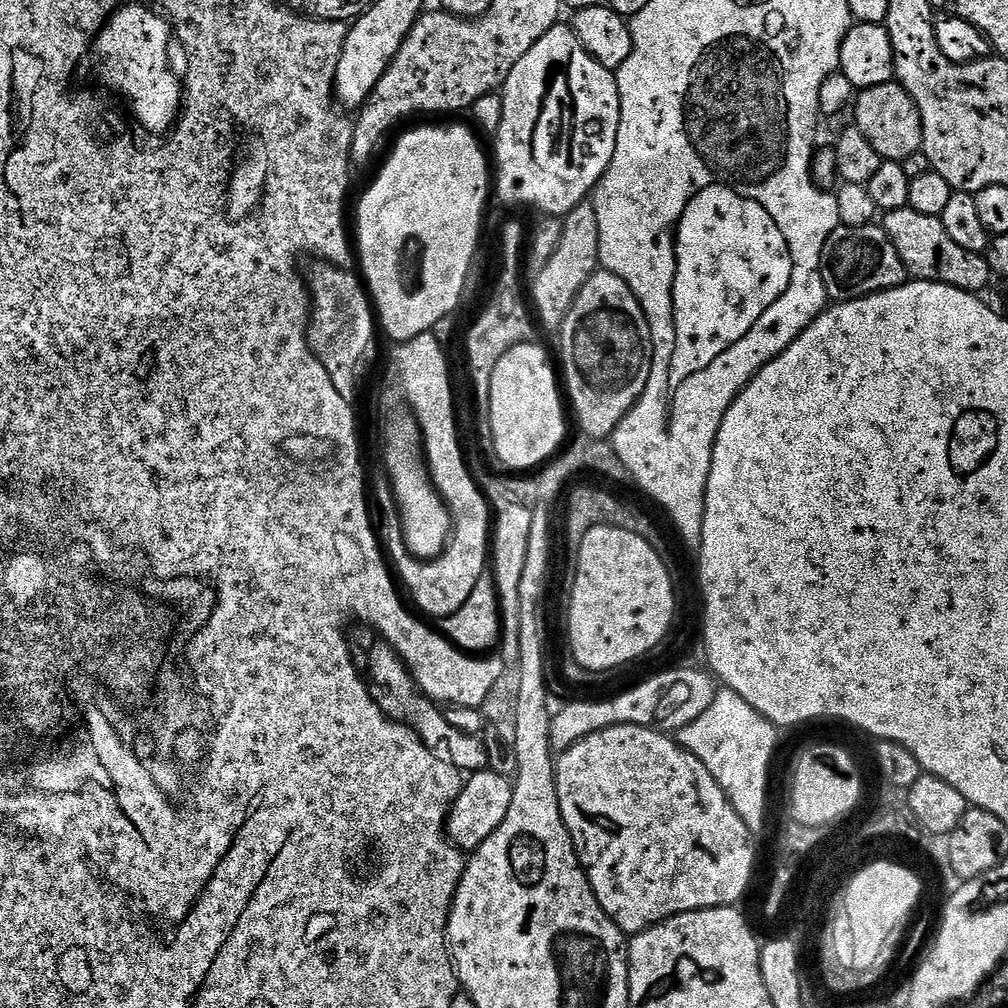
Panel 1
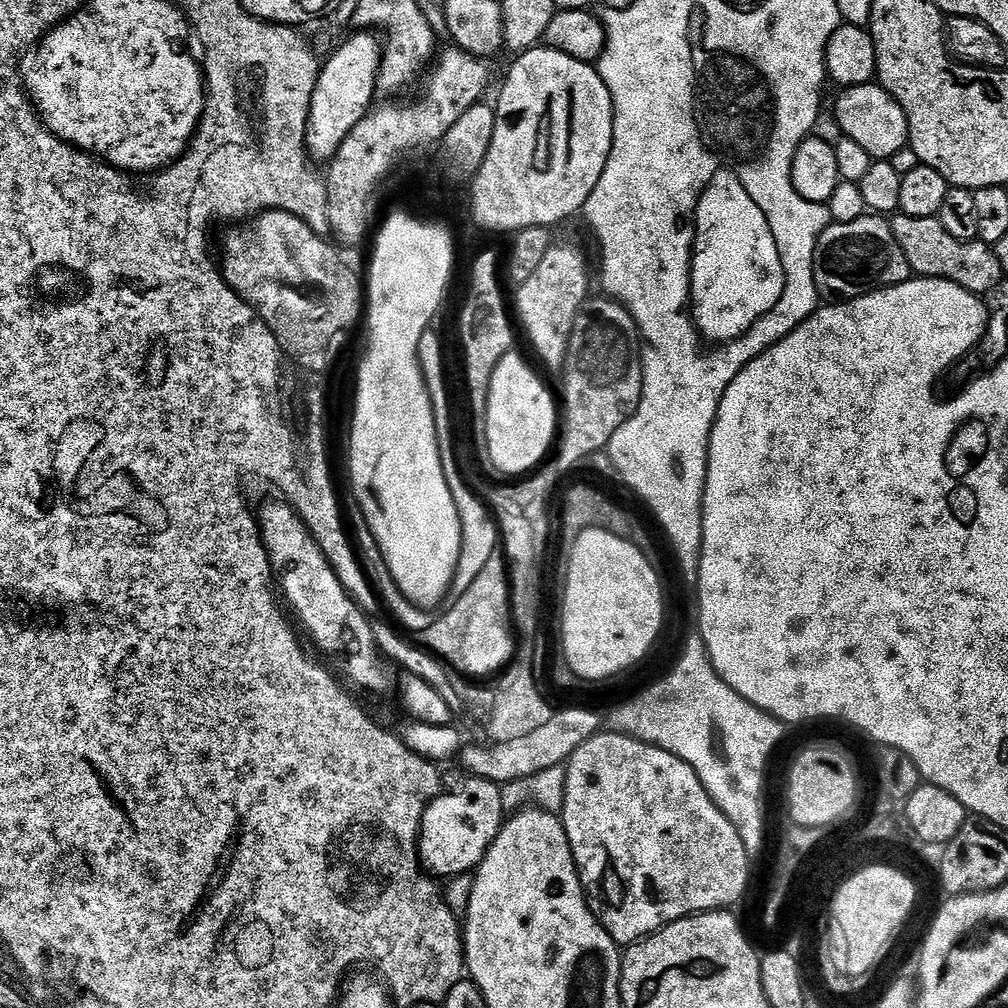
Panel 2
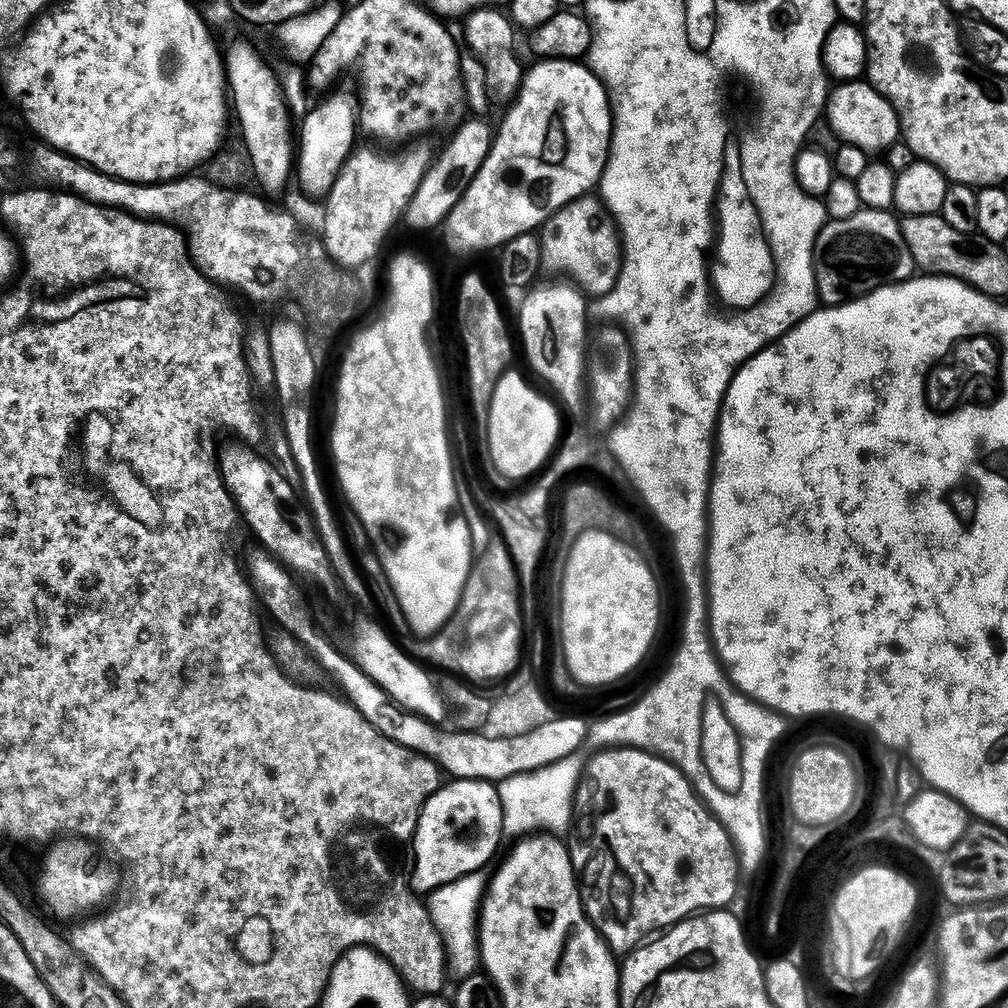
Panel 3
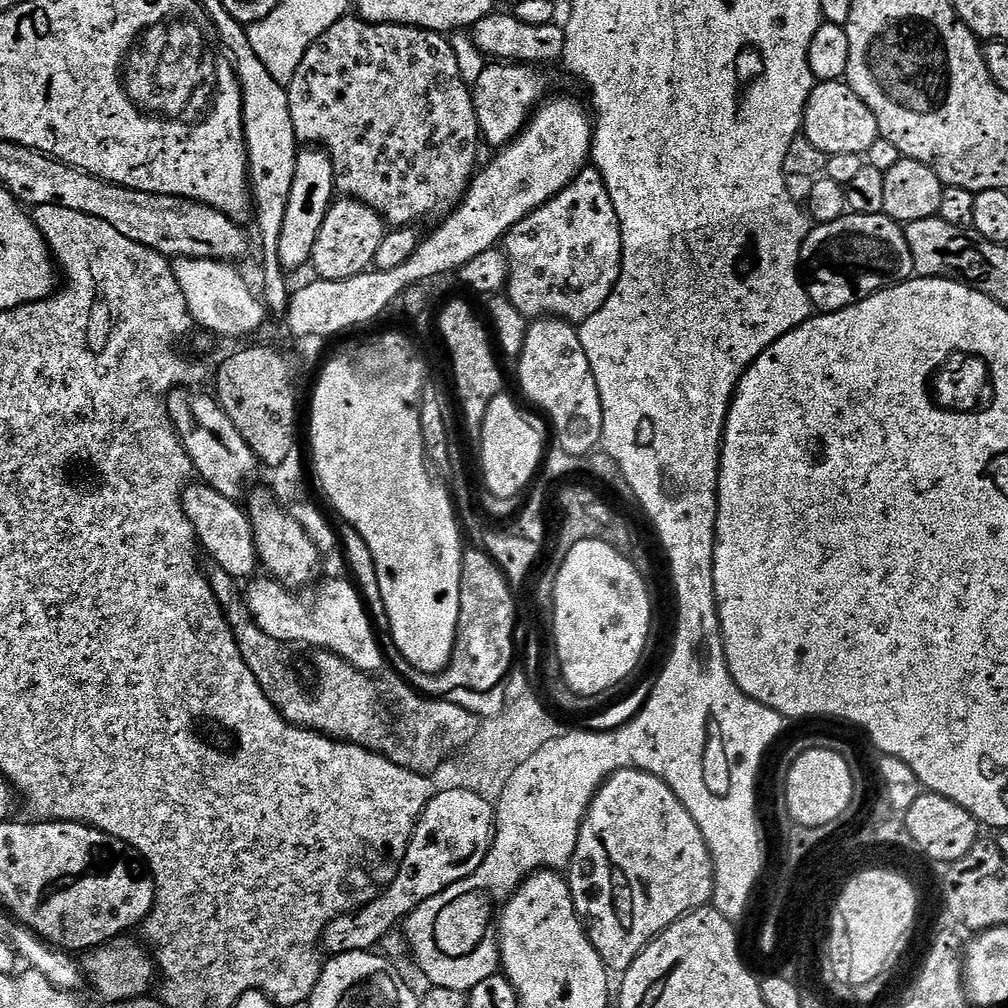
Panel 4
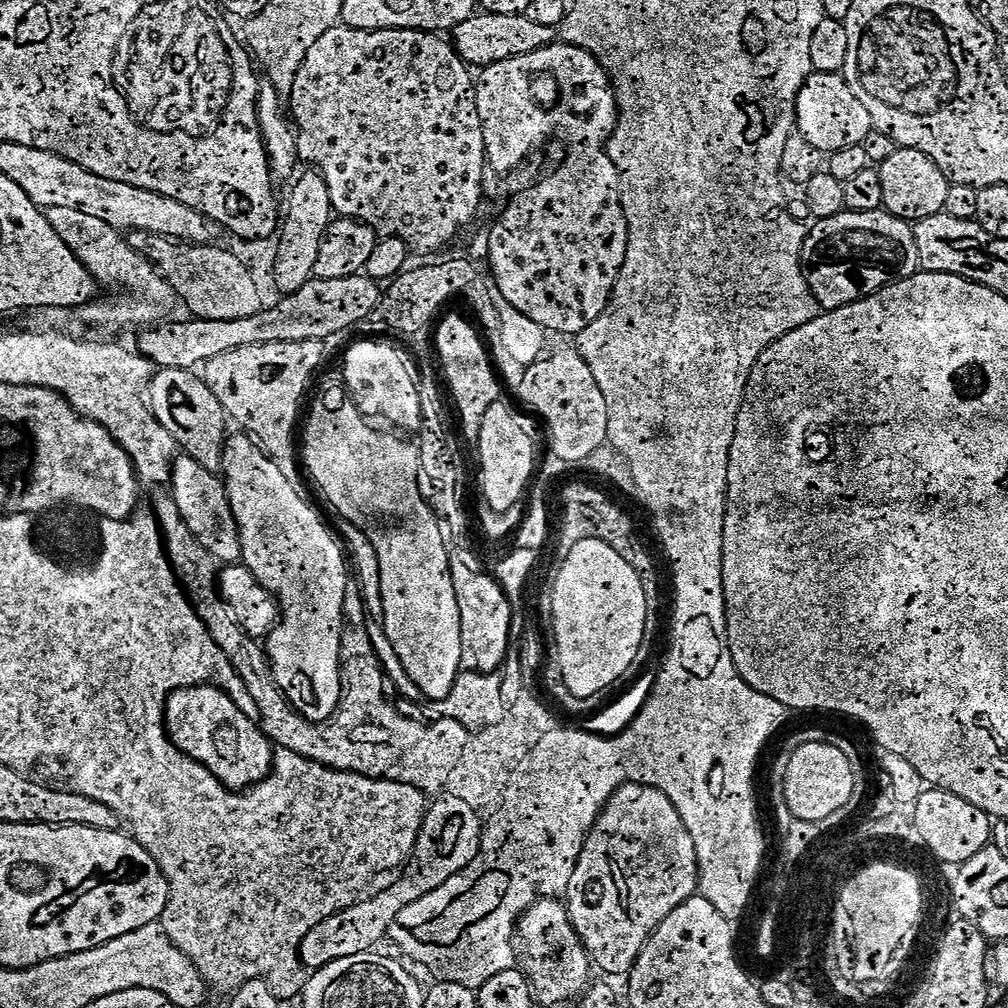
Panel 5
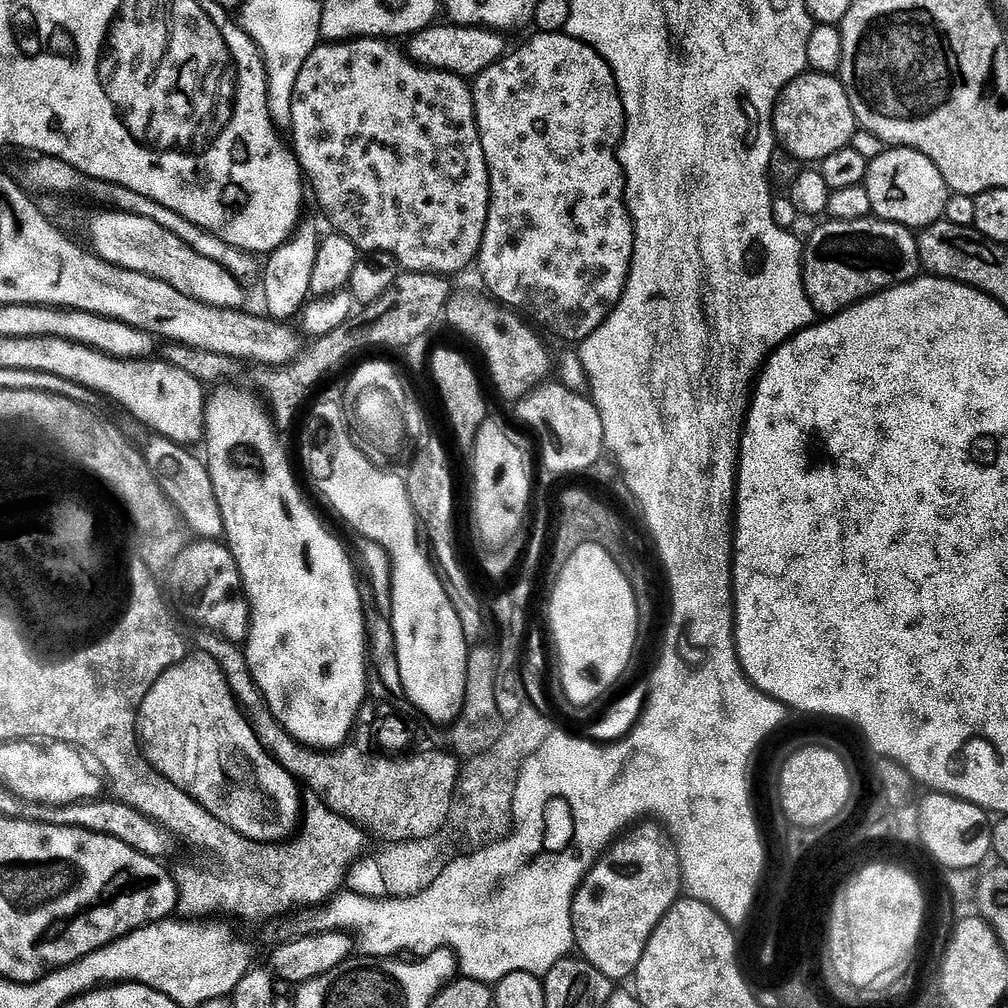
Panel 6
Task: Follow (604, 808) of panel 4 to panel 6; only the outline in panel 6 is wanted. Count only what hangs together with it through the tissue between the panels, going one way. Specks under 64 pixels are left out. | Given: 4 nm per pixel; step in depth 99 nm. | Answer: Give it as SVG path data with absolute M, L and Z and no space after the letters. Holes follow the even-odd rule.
M650 822L641 823L636 826L641 828L633 827L627 834L621 835L603 857L596 861L588 877L580 883L572 903L572 929L579 955L614 982L620 982L627 976L628 979L635 977L638 962L642 962L642 954L654 930L677 900L681 899L685 887L682 856L677 845L668 841L669 833L659 823L646 823Z

